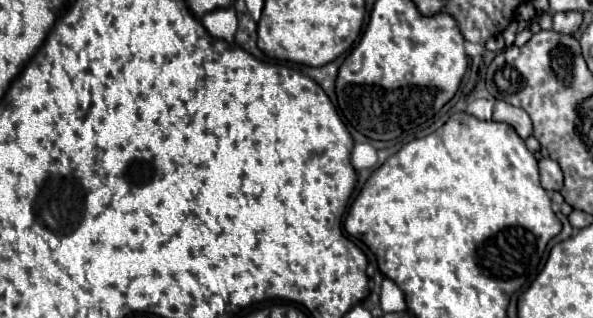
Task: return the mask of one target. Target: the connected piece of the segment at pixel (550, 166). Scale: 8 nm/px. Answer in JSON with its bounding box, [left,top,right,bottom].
[539,158,563,192]

